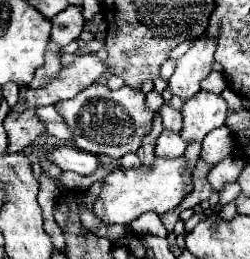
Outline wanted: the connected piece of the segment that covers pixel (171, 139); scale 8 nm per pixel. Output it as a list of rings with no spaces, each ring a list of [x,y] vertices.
[[[164,130],[156,142],[156,156],[184,156],[186,150],[186,142],[180,138],[178,132],[172,130]]]

